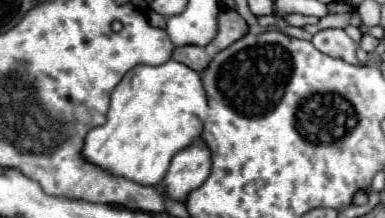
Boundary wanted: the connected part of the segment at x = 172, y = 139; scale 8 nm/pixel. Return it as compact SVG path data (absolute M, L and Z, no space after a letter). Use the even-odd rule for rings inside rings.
M168 60L160 66L136 66L112 92L108 122L88 132L82 158L112 176L126 176L136 184L160 184L176 152L190 146L202 130L198 116L206 116L206 92L200 74Z

